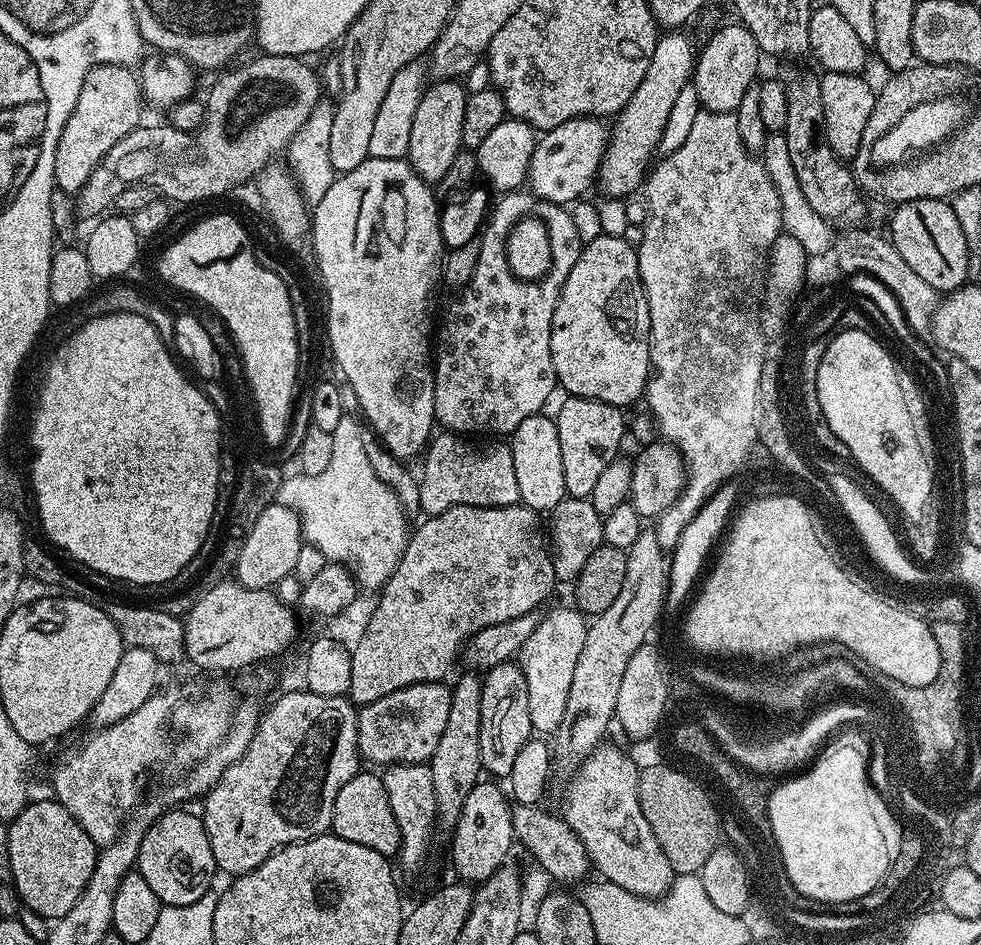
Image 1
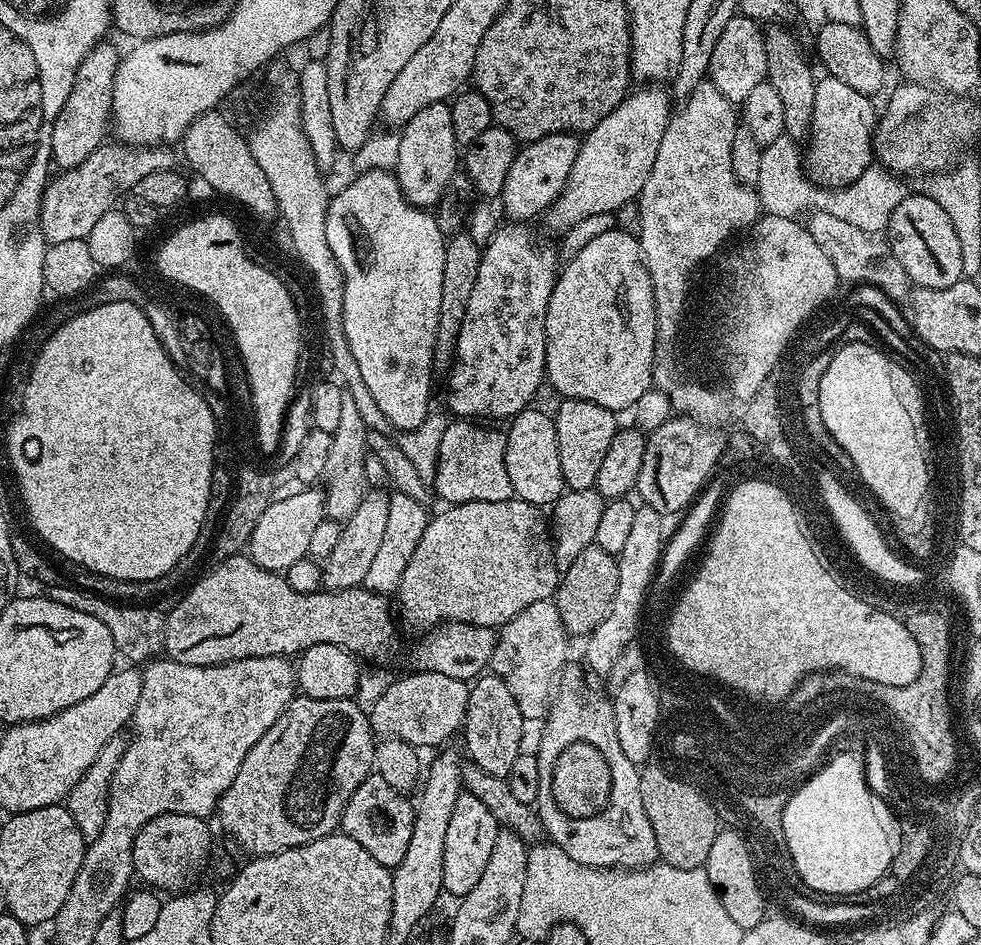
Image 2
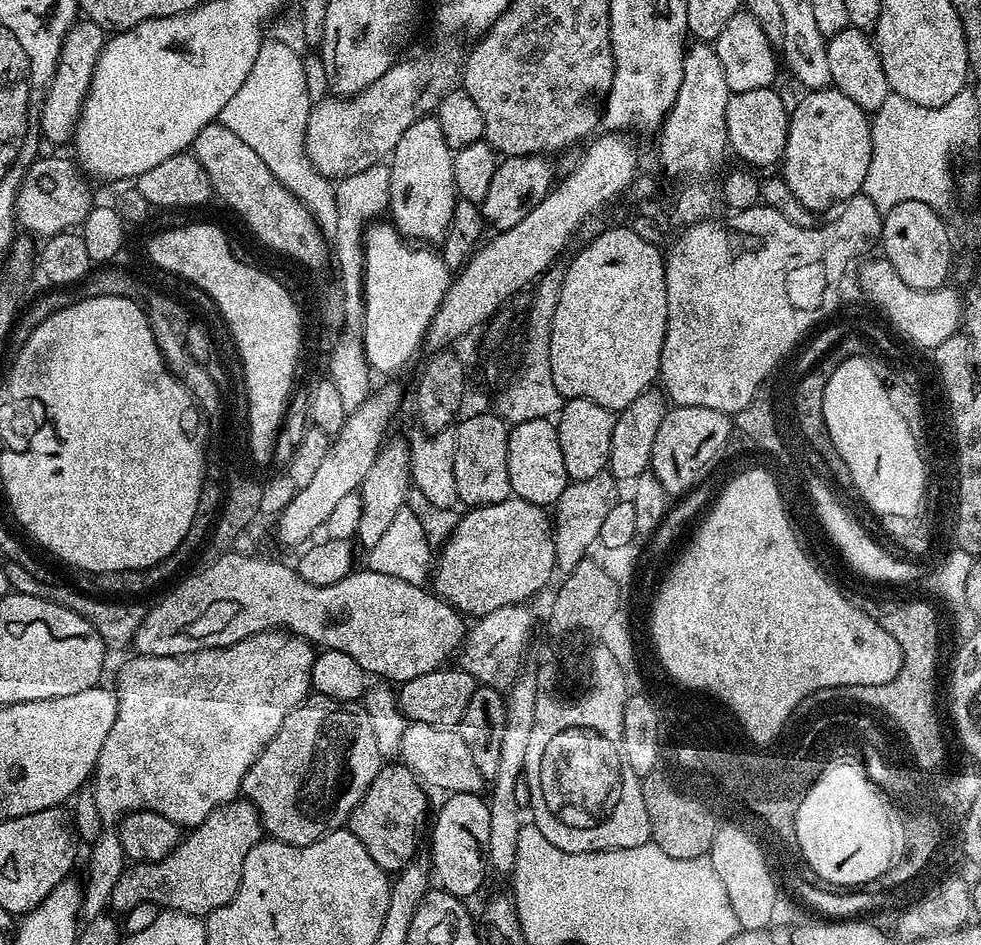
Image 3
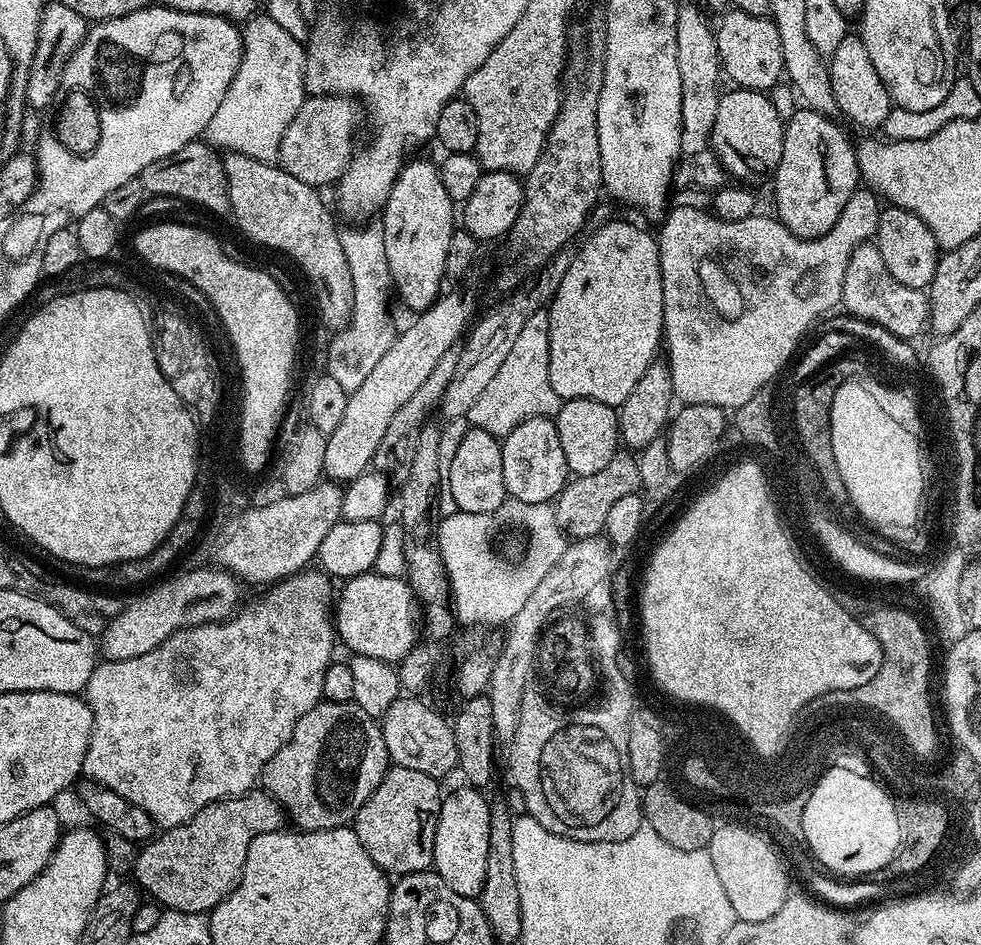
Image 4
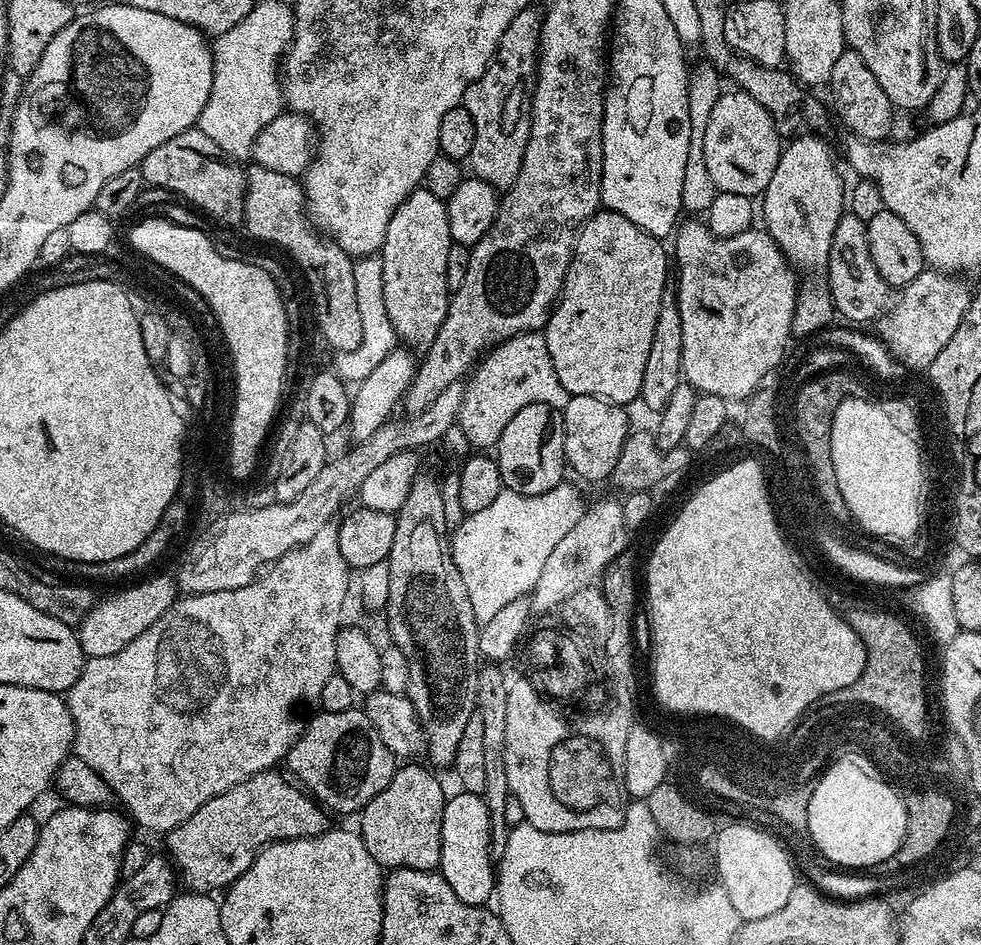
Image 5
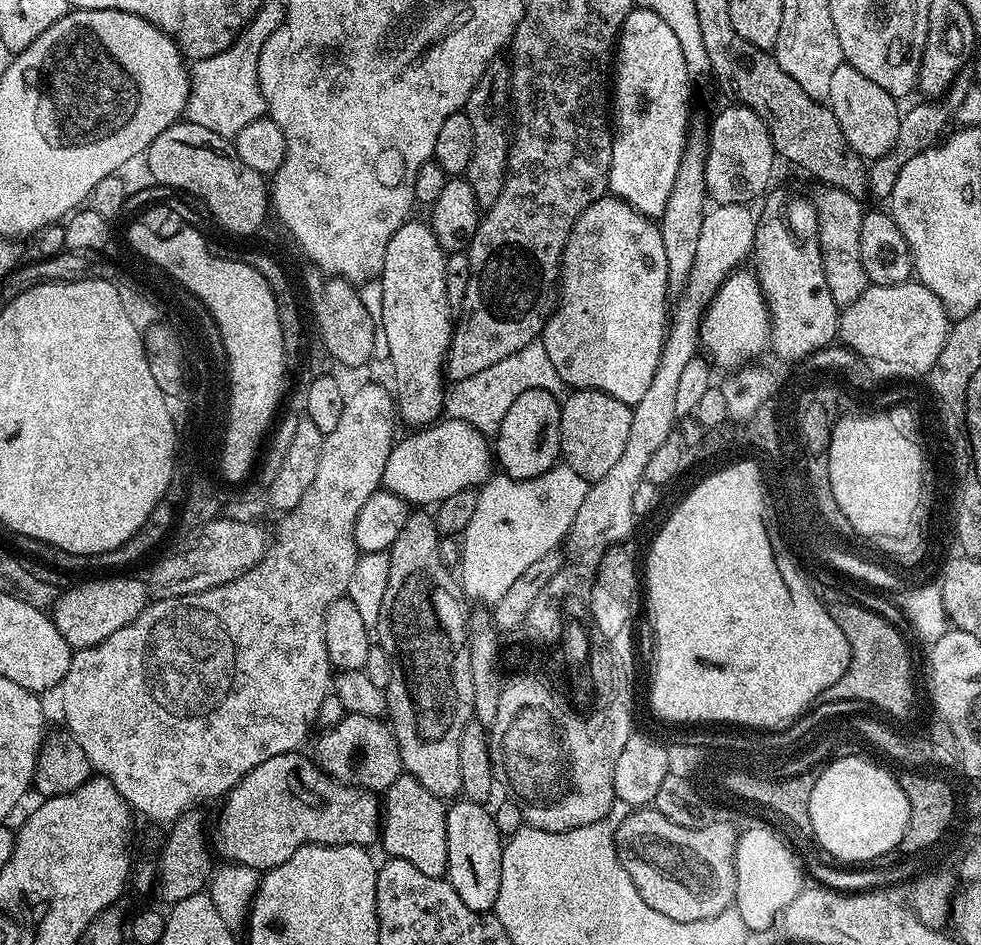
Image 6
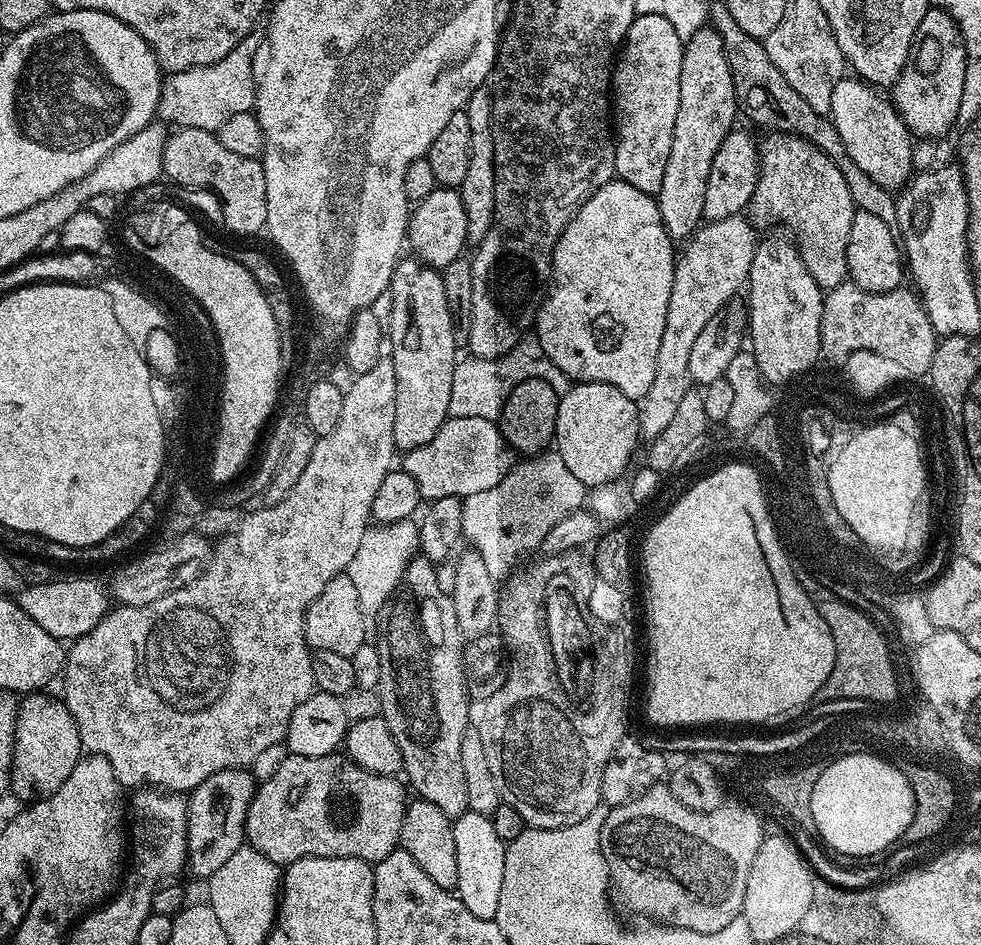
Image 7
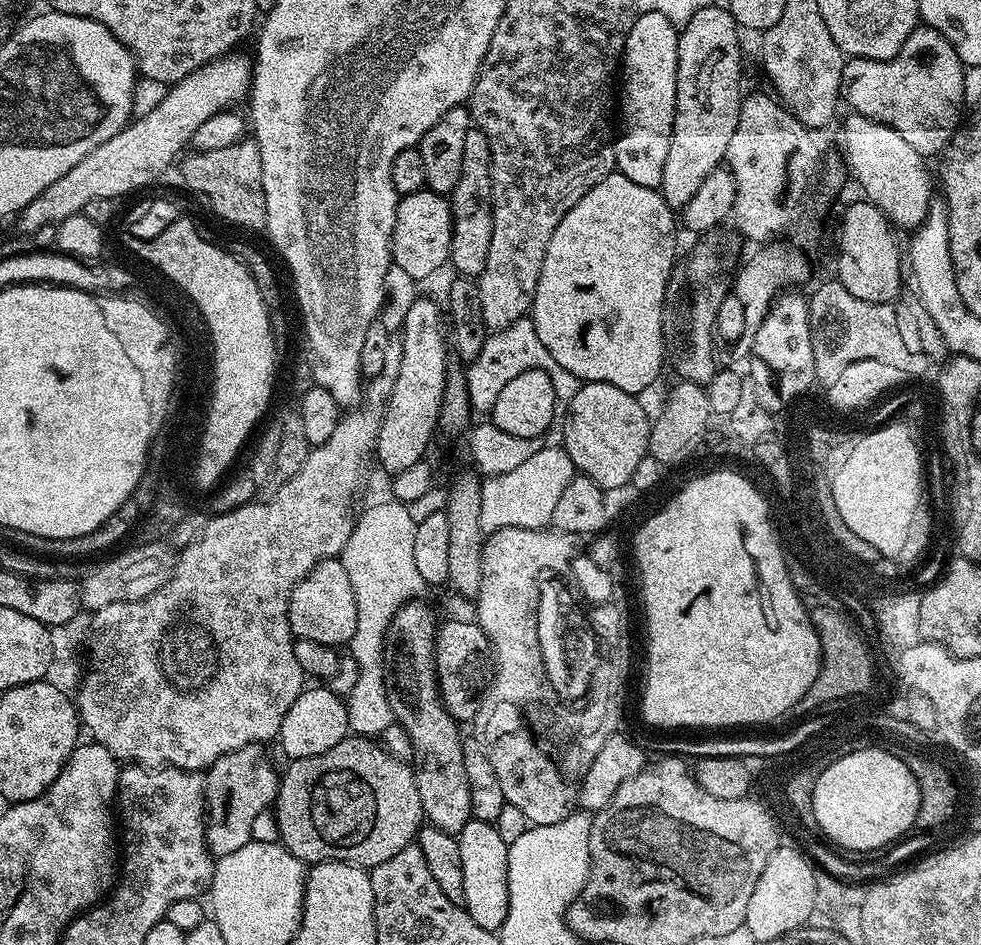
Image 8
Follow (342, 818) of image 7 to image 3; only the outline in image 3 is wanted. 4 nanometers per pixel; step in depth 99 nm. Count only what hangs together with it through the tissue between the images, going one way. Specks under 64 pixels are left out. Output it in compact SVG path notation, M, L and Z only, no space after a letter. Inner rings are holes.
M237 798L229 804L218 806L201 824L191 829L166 858L156 860L152 864L136 862L125 867L118 882L114 882L110 901L111 911L116 914L127 914L134 906L142 902L150 902L162 910L185 912L201 918L207 917L208 913L213 912L215 908L226 906L226 902L234 898L242 878L242 866L246 862L246 854L250 854L252 847L260 843L264 835L260 811L247 798Z

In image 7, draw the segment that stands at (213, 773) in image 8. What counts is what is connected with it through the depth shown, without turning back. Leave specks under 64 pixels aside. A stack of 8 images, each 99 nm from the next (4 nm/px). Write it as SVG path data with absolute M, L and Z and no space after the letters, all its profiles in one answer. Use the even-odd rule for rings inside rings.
M223 768L218 770L218 774L210 774L210 778L203 780L198 787L193 790L190 795L187 797L188 802L188 862L186 865L187 871L190 873L193 872L196 876L201 876L201 878L207 878L213 876L219 868L225 864L234 853L239 850L239 848L245 847L246 837L244 835L244 823L246 822L246 814L248 813L248 807L250 802L254 798L256 793L256 786L258 783L257 777L251 776L251 771L248 768Z

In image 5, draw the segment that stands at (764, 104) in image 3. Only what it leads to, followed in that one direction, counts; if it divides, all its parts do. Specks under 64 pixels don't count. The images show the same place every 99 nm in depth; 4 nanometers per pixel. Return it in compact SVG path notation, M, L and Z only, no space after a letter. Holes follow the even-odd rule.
M739 90L731 91L725 91L720 95L714 110L710 110L710 122L706 122L706 138L704 139L706 170L710 170L710 179L714 182L717 192L756 198L764 192L773 178L774 169L780 161L782 137L764 106L754 101L750 94Z

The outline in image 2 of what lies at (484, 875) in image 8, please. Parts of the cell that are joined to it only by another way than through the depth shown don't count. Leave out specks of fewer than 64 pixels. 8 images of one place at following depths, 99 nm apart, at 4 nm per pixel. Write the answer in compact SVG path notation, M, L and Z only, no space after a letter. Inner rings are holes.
M468 790L461 791L458 802L454 802L454 814L450 817L450 826L446 826L446 846L442 849L442 882L447 895L463 898L474 890L486 862L490 859L490 850L494 850L494 838L498 823L487 809L488 800L479 800L471 796Z

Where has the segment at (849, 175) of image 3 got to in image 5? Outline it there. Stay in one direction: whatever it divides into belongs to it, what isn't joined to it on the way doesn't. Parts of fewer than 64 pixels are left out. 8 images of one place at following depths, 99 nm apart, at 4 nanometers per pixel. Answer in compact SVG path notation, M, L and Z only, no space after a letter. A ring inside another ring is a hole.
M800 134L789 139L783 145L780 161L774 169L773 178L762 193L764 200L763 231L770 234L770 238L782 250L793 269L804 272L823 273L828 267L830 246L834 242L834 230L838 226L841 216L846 212L846 184L836 169L836 160L828 149L828 144L816 134Z

